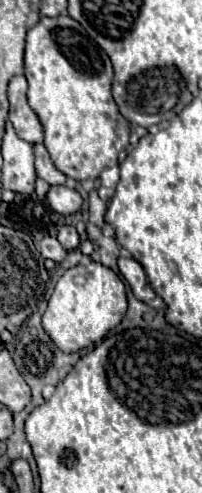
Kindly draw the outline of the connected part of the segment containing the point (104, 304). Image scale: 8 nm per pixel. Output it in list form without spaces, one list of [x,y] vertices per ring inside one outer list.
[[[101,262],[77,264],[57,280],[43,314],[43,328],[63,352],[77,352],[99,342],[115,328],[127,312],[127,292],[123,280]]]

